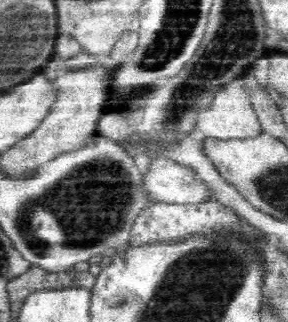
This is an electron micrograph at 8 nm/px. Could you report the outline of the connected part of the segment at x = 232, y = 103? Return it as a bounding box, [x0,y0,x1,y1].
[196,79,263,140]

